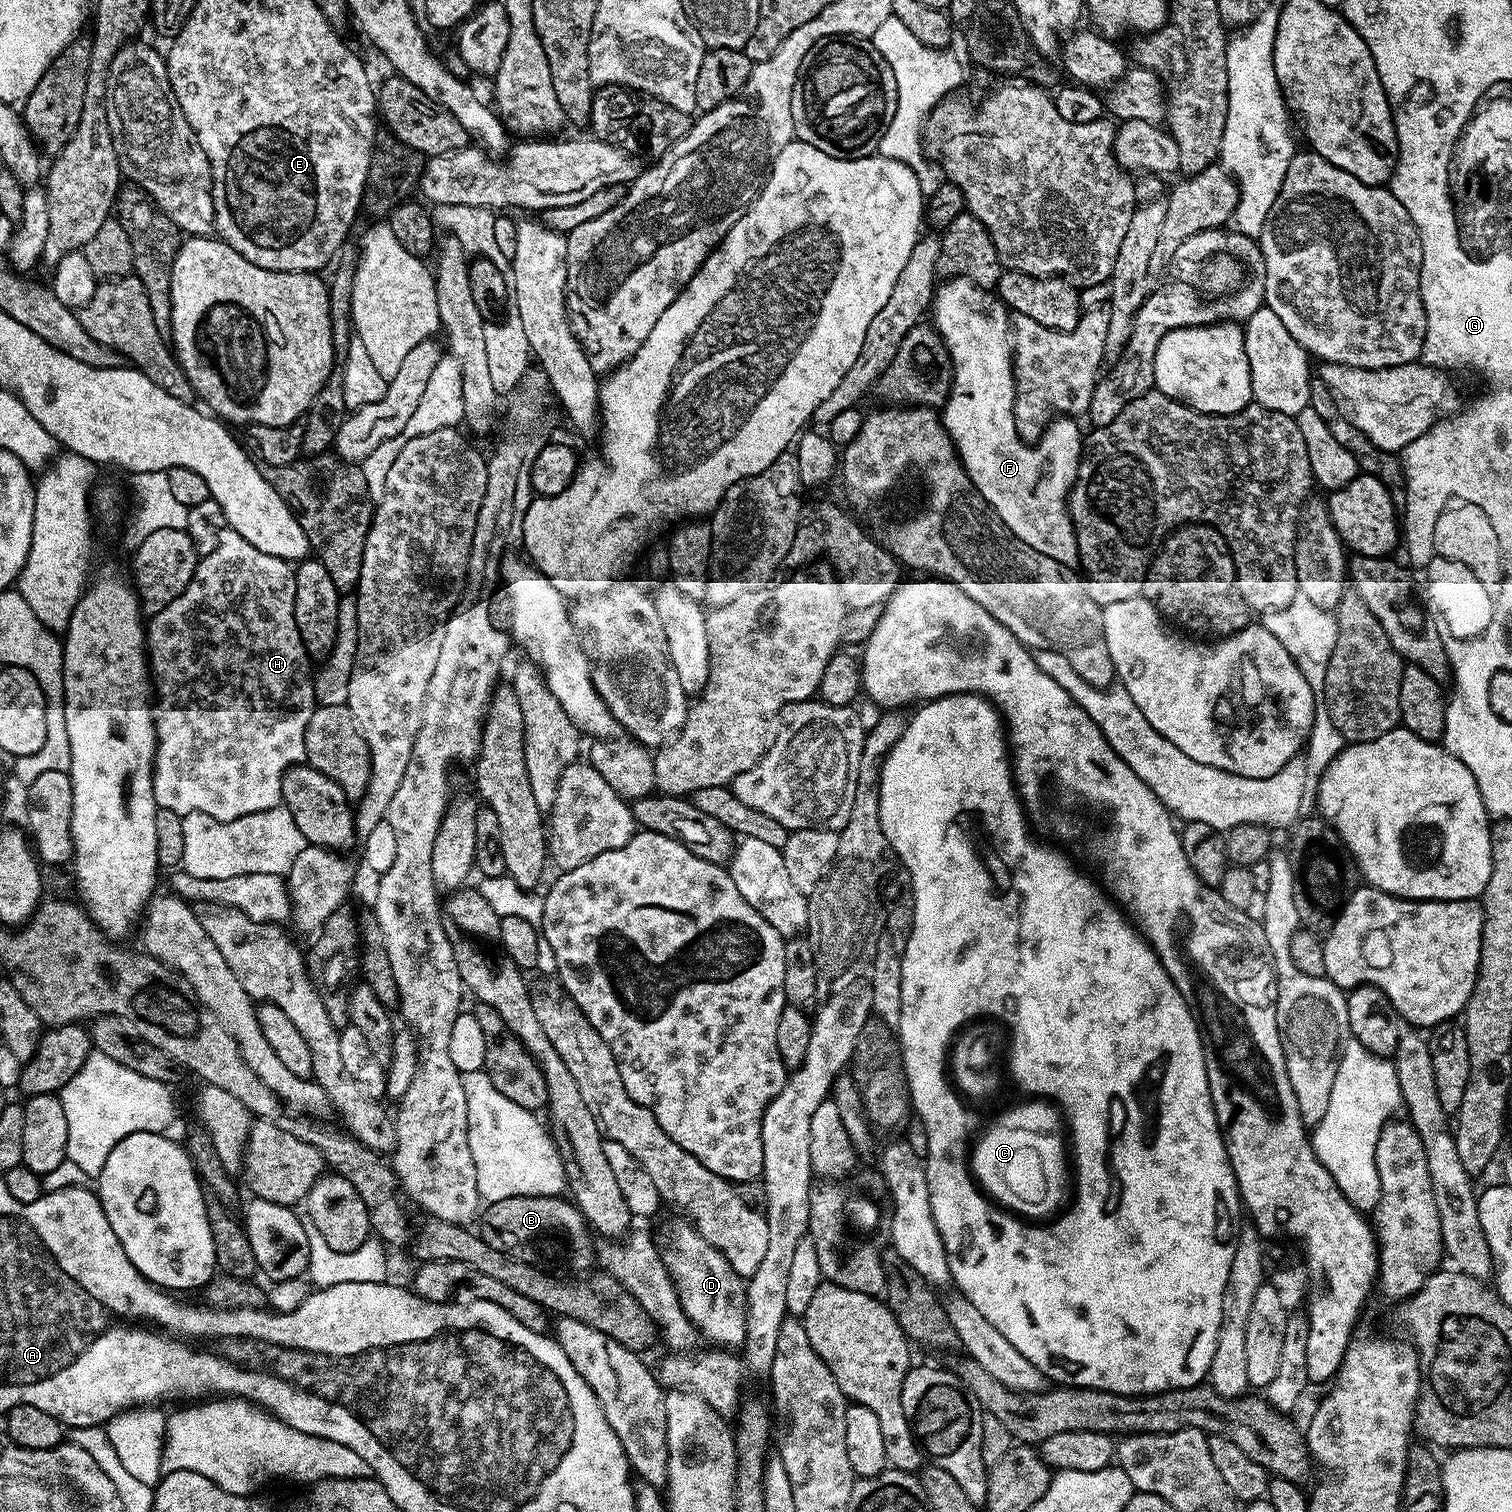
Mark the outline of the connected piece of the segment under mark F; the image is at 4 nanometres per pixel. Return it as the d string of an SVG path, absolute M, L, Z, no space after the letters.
M965 276L945 279L935 289L930 305L930 320L940 333L941 340L948 348L948 356L952 359L952 393L949 396L947 393L943 401L942 423L954 441L960 463L964 465L972 484L982 494L984 501L995 510L1001 522L1019 540L1026 542L1026 546L1038 550L1038 554L1054 558L1054 562L1059 564L1075 565L1079 561L1080 551L1072 517L1068 515L1068 492L1076 481L1076 471L1080 469L1082 459L1082 436L1080 440L1077 421L1070 416L1057 415L1045 428L1039 440L1021 440L1012 413L1016 379L1012 376L1010 312L995 291L978 287Z

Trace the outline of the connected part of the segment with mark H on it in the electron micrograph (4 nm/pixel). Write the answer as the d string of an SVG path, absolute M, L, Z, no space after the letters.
M231 531L220 534L214 550L210 554L199 557L196 561L194 578L190 586L166 610L151 617L146 624L146 651L150 679L154 685L154 719L156 722L156 757L152 763L152 785L157 808L174 810L174 814L184 817L186 814L201 812L210 814L218 822L230 822L242 818L246 814L258 814L262 810L270 810L281 803L282 778L288 768L305 763L306 754L306 722L310 722L310 714L317 707L312 689L313 673L308 673L310 657L304 649L302 638L298 634L298 626L294 622L294 578L293 565L281 556L262 554L250 542L234 539Z

